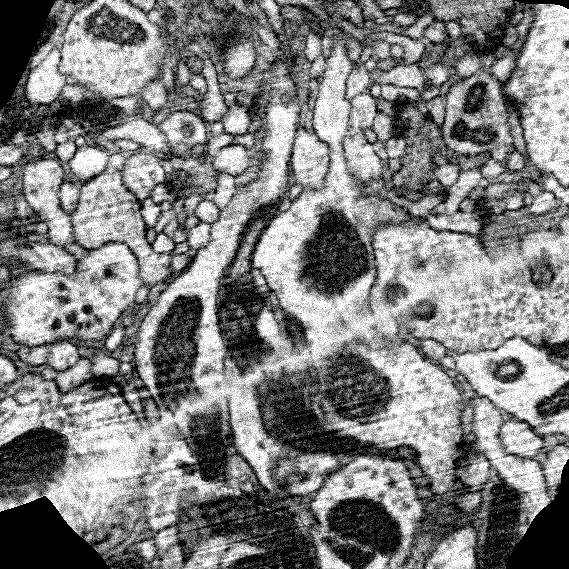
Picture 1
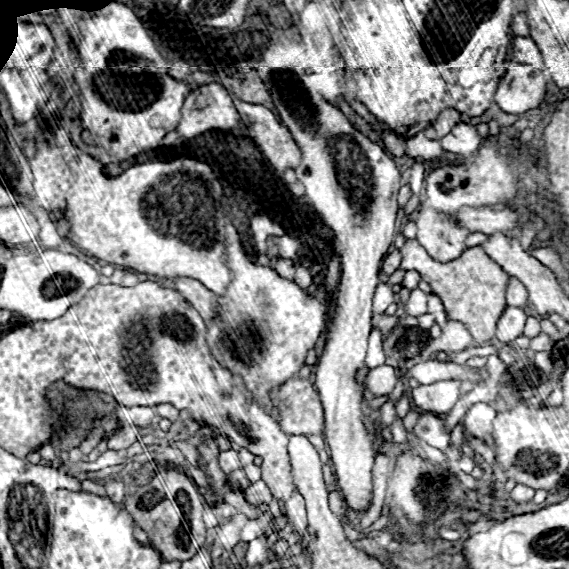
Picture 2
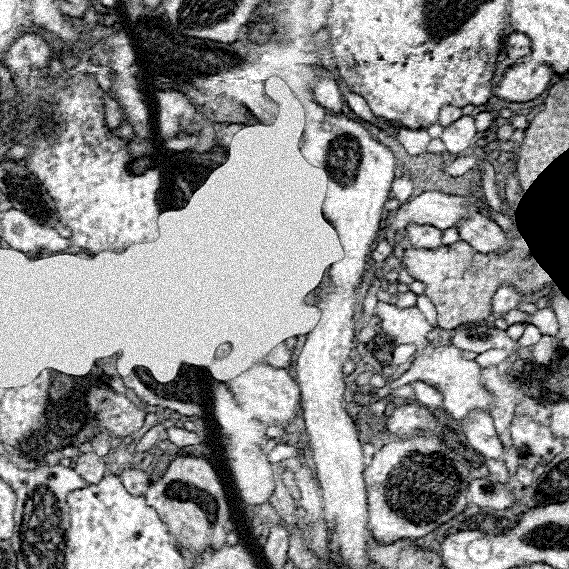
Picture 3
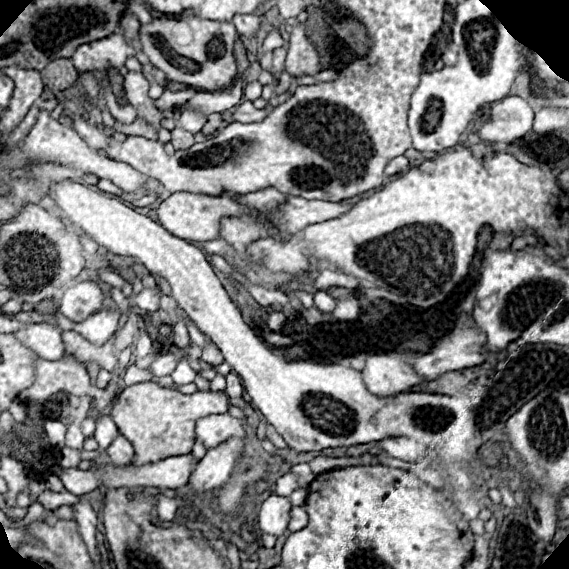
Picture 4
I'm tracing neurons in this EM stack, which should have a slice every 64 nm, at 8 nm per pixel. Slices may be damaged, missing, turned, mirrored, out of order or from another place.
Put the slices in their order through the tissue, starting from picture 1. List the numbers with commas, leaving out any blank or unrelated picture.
1, 2, 4, 3

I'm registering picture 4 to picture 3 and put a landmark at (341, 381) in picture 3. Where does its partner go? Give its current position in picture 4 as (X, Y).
(161, 276)

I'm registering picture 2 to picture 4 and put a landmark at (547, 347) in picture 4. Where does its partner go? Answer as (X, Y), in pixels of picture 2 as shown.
(158, 46)

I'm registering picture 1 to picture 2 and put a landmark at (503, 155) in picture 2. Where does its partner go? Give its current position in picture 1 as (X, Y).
(27, 322)

